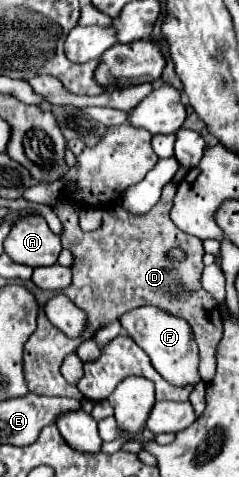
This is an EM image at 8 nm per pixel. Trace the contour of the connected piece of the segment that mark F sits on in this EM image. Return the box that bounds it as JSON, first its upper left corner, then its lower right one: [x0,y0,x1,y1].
[121,307,201,387]

